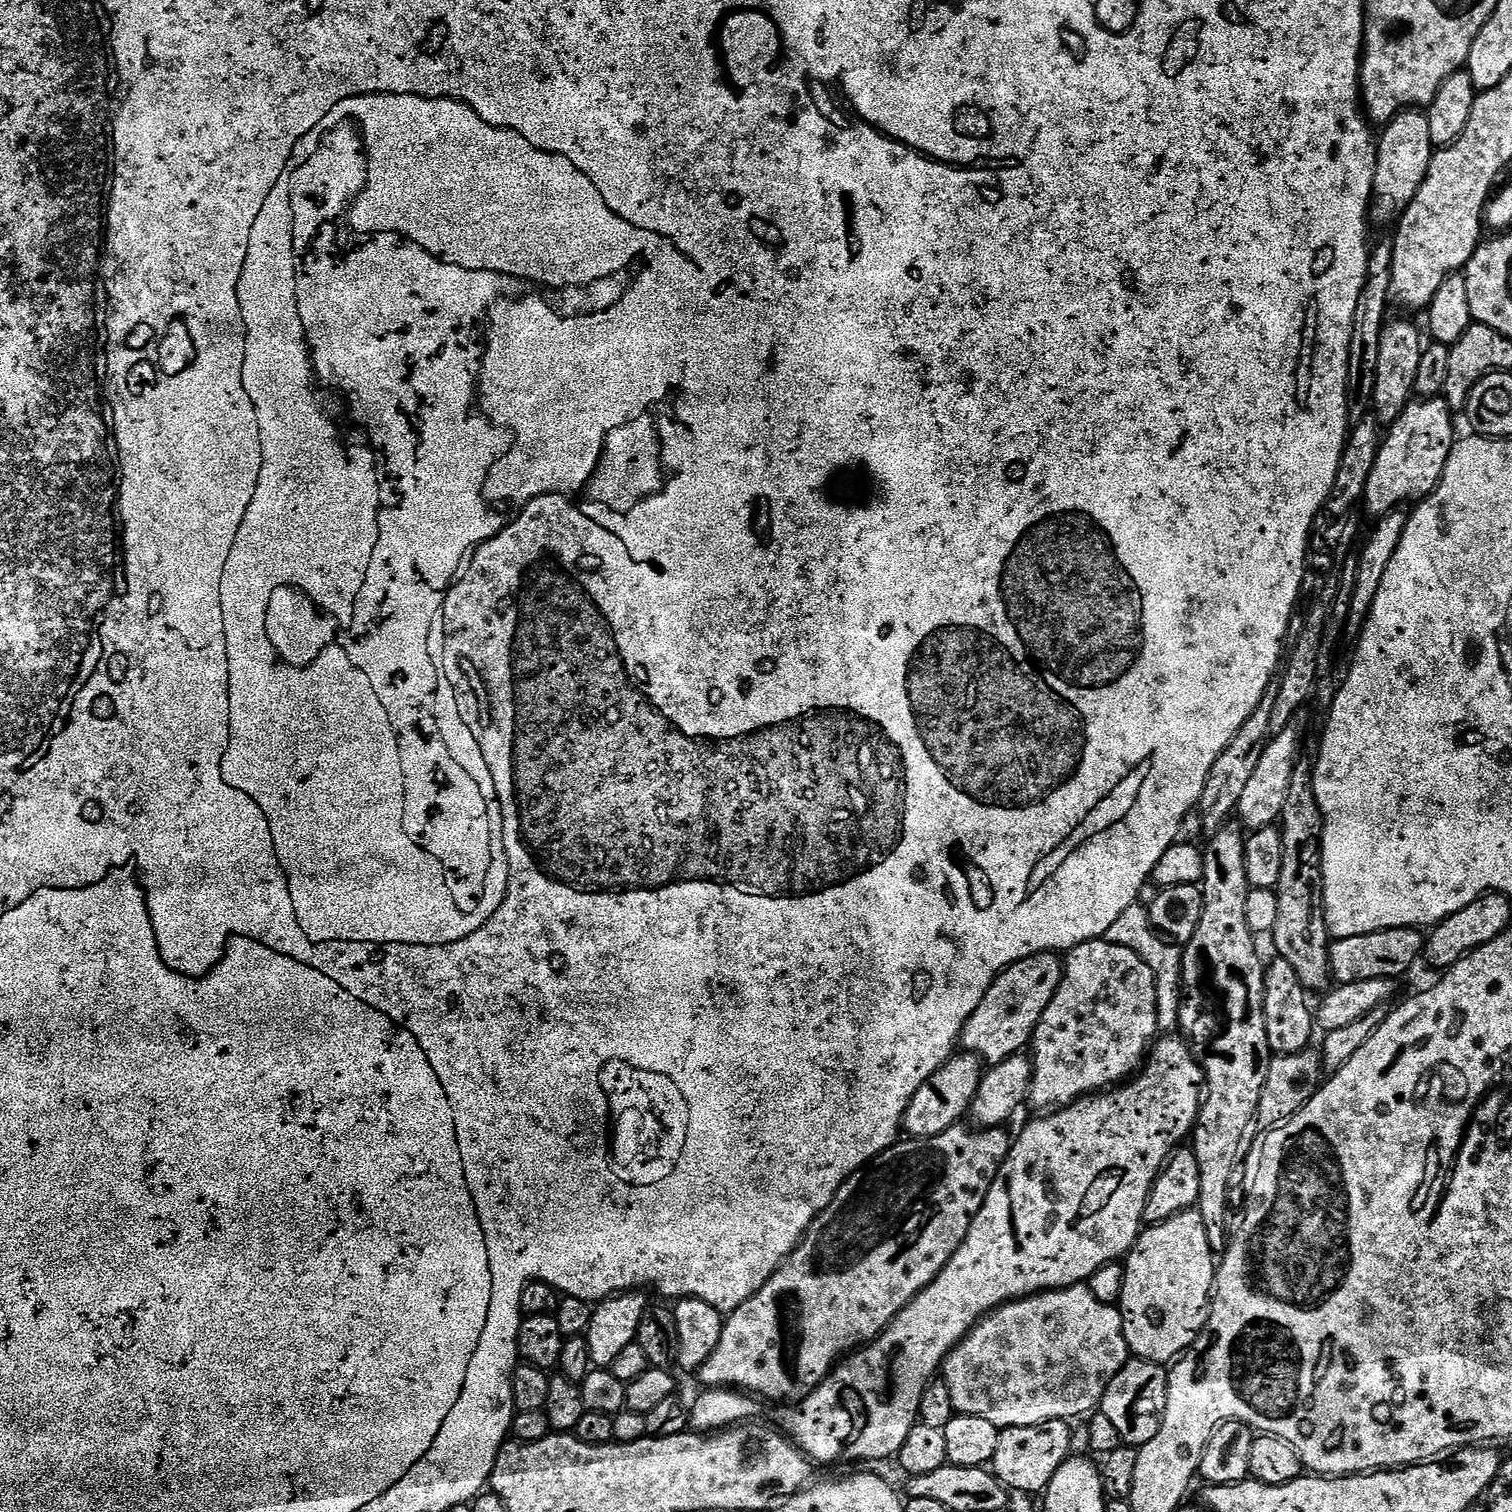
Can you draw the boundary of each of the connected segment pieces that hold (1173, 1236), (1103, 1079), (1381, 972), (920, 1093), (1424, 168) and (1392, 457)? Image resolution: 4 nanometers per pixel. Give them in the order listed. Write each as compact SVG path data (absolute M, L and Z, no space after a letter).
M1198 1210L1183 1212L1161 1224L1145 1227L1126 1257L1124 1285L1118 1307L1124 1323L1124 1337L1135 1359L1161 1366L1184 1355L1208 1327L1208 1310L1216 1286L1217 1257L1206 1238L1206 1226Z
M1101 938L1099 940L1088 940L1084 944L1079 944L1078 947L1071 949L1067 953L1063 965L1064 977L1060 979L1060 985L1054 994L1054 998L1050 998L1050 1006L1046 1006L1046 1010L1034 1030L1030 1045L1032 1085L1028 1091L1027 1103L1029 1105L1033 1104L1036 1108L1044 1108L1040 1110L1059 1110L1069 1104L1075 1104L1077 1100L1085 1096L1099 1094L1119 1085L1121 1082L1127 1081L1141 1067L1142 1061L1145 1059L1146 1053L1149 1051L1150 1045L1158 1032L1156 1027L1154 974L1151 973L1150 967L1146 966L1146 963L1138 954L1128 950L1125 946L1111 945L1110 942Z
M1387 928L1374 934L1358 934L1354 938L1333 939L1328 946L1328 971L1336 984L1366 982L1366 978L1401 978L1421 955L1425 933L1418 928Z
M965 1052L955 1053L926 1082L922 1082L904 1112L903 1131L913 1140L929 1140L959 1123L969 1113L972 1099L977 1094L981 1077L978 1066L978 1056Z
M1405 110L1390 123L1383 125L1376 149L1376 173L1372 183L1370 216L1380 224L1391 225L1408 209L1408 204L1418 194L1432 161L1434 145L1430 138L1430 122L1427 111Z
M1443 398L1435 400L1413 399L1408 404L1397 420L1387 429L1386 435L1381 439L1378 450L1378 462L1374 462L1374 470L1370 473L1370 482L1366 482L1363 507L1368 507L1372 518L1387 516L1388 513L1397 511L1407 500L1419 502L1430 495L1440 484L1446 462L1452 453L1452 445L1458 439L1456 428L1452 425L1453 409L1448 407Z

